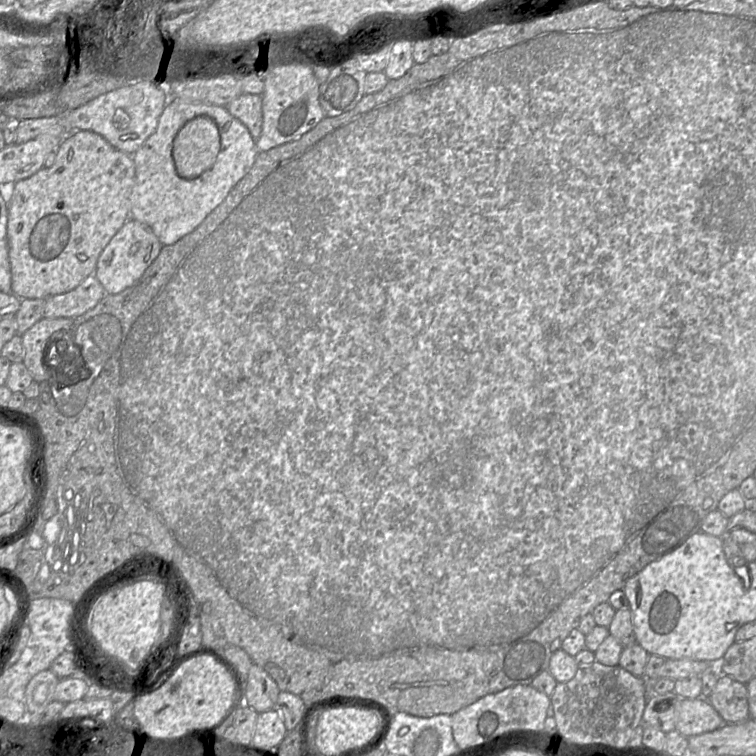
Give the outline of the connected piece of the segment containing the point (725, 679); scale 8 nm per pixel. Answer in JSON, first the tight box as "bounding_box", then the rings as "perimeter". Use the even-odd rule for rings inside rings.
{"bounding_box":[708,676,750,724],"perimeter":[[[719,676],[708,701],[728,724],[744,722],[750,718],[746,684],[730,676]]]}

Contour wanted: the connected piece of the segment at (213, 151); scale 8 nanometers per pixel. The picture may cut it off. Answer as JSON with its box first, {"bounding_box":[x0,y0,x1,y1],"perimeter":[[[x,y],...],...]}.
{"bounding_box":[173,116,221,179],"perimeter":[[[207,116],[188,121],[173,142],[173,160],[178,175],[194,179],[214,164],[221,148],[220,132]]]}

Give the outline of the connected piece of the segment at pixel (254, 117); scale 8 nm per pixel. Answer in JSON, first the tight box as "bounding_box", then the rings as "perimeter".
{"bounding_box":[226,93,262,140],"perimeter":[[[243,93],[226,105],[227,110],[239,119],[257,140],[262,130],[262,96]]]}

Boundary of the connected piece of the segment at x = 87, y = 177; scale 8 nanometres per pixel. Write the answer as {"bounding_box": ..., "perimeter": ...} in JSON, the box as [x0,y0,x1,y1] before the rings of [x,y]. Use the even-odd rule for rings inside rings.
{"bounding_box":[7,130,135,299],"perimeter":[[[89,130],[68,133],[56,154],[53,166],[43,167],[12,186],[7,240],[11,293],[19,299],[47,299],[75,289],[94,274],[101,252],[130,218],[130,195],[135,184],[132,155],[116,149],[104,137]]]}

